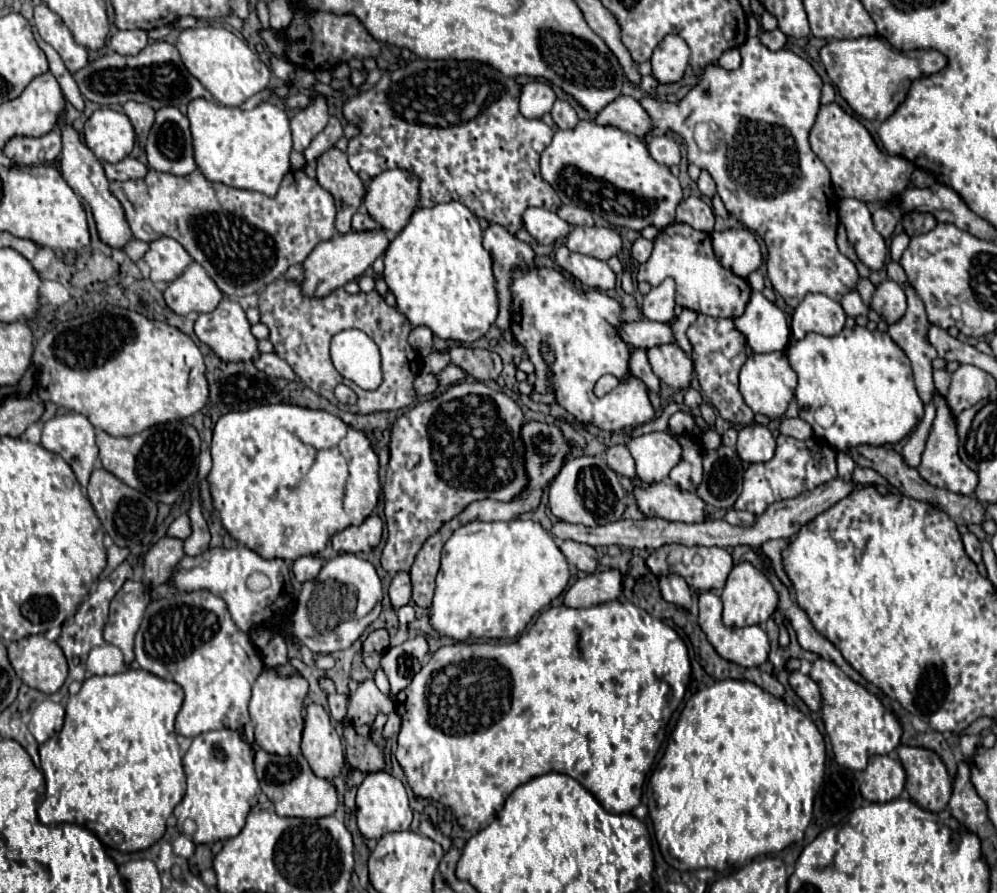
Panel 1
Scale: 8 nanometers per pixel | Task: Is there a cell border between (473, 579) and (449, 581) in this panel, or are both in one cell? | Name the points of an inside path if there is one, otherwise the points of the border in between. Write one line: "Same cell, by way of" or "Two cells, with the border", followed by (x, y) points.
Same cell, by way of (461, 585)

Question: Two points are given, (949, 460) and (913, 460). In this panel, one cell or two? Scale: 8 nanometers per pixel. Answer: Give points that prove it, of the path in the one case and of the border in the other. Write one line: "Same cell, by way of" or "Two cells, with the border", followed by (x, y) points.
Two cells, with the border (917, 468), (921, 464), (921, 459), (937, 414), (937, 406), (933, 399)

